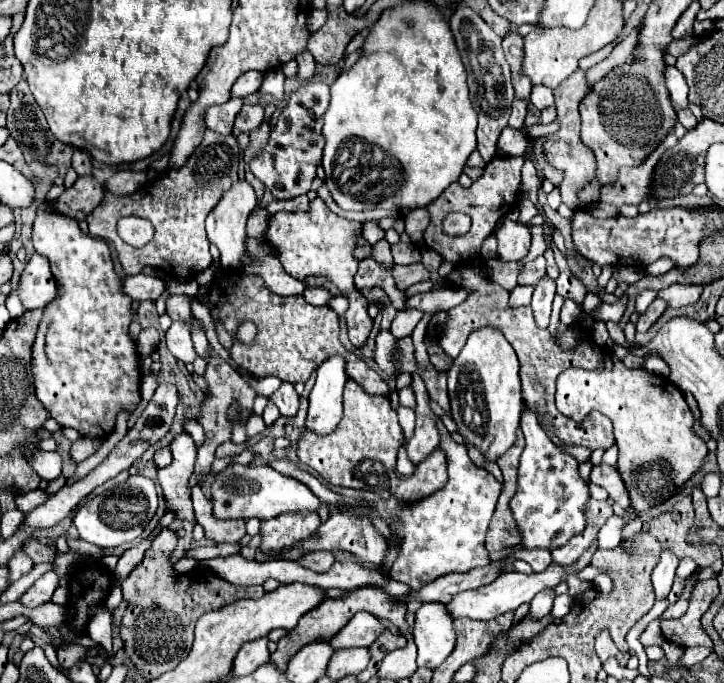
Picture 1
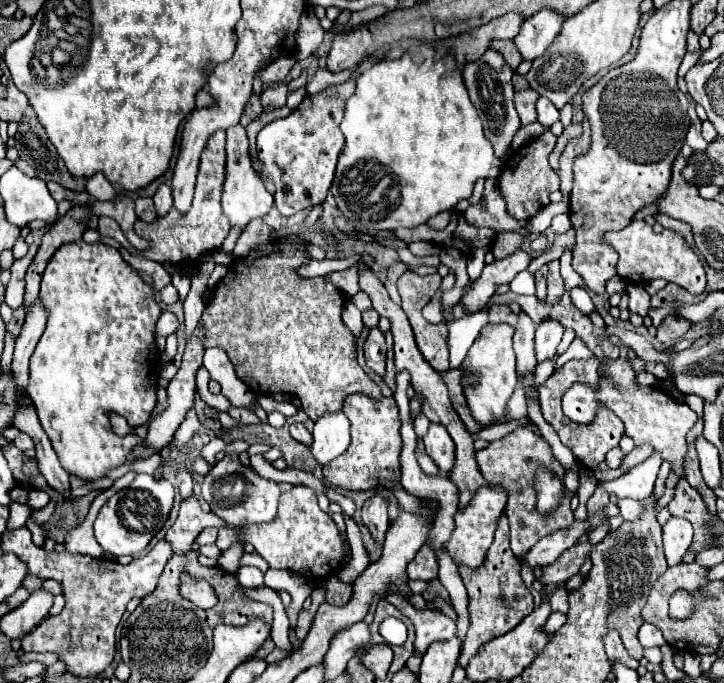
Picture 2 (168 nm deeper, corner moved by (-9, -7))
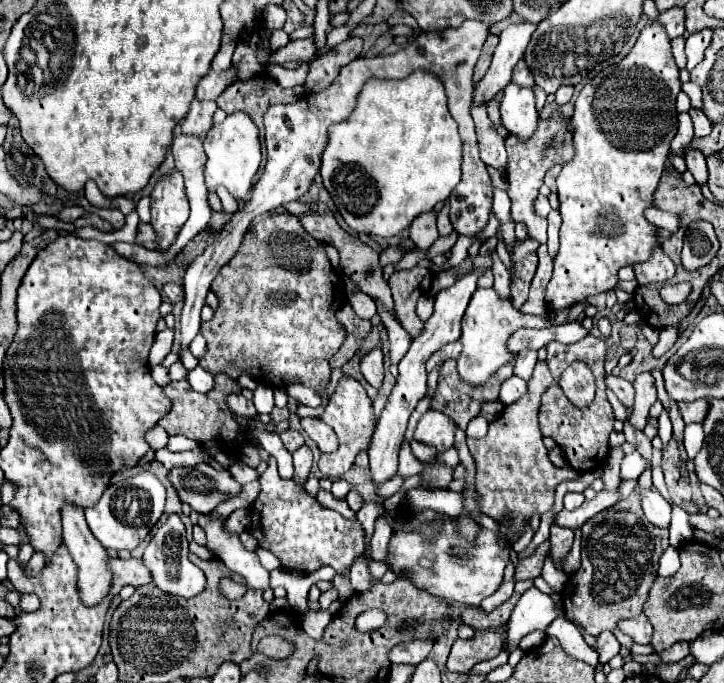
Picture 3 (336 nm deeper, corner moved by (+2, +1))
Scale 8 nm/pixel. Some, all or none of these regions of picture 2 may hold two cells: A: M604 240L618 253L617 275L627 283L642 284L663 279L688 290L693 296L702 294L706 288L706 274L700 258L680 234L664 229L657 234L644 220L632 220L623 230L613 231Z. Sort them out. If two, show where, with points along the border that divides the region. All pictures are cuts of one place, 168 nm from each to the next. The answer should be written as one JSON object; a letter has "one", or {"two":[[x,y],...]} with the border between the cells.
{"A":"one"}

